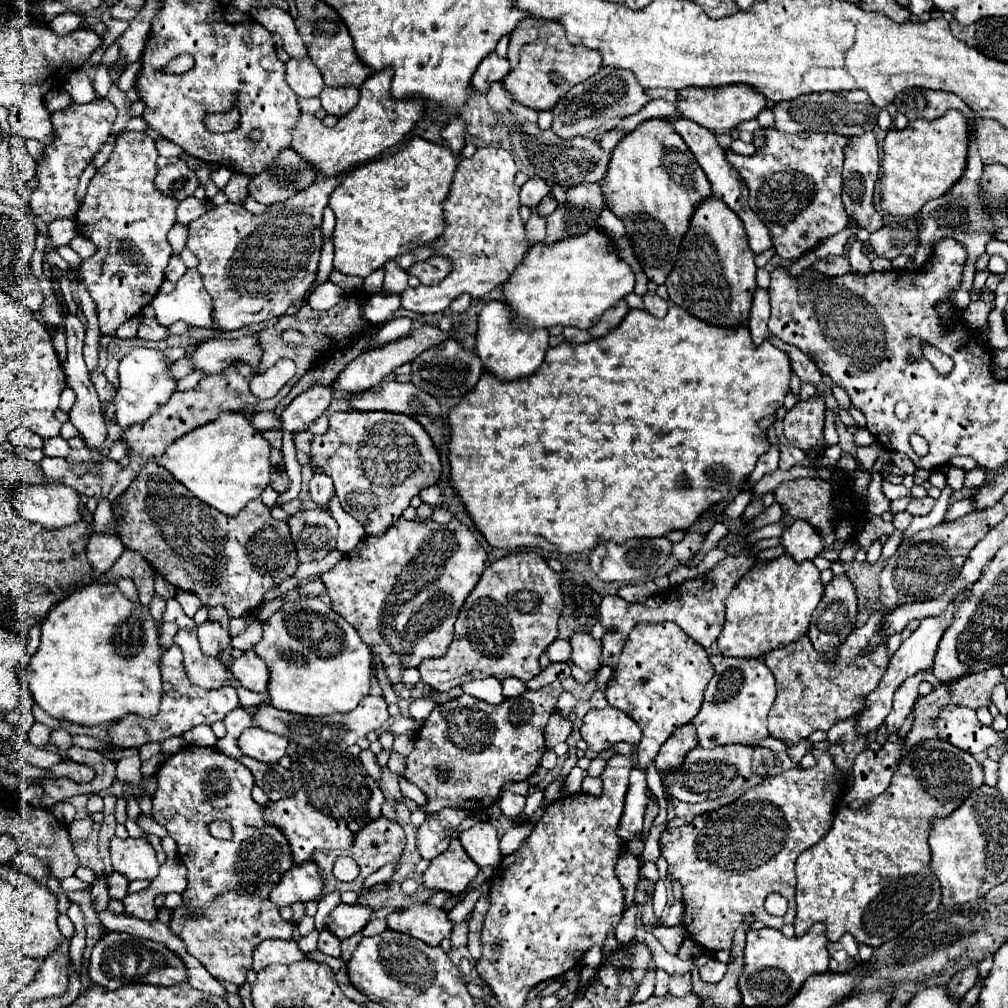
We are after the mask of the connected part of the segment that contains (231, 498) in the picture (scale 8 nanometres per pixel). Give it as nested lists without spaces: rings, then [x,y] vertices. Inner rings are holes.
[[[222,414],[214,422],[194,428],[178,438],[158,458],[180,484],[184,484],[198,500],[214,506],[226,516],[238,514],[250,500],[258,498],[268,484],[270,444],[256,432],[244,414]]]

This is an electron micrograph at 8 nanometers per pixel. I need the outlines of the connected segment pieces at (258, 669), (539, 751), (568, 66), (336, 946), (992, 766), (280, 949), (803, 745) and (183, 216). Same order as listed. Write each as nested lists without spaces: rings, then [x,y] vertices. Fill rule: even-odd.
[[[254,648],[246,650],[242,658],[232,660],[230,670],[234,672],[236,680],[252,690],[252,692],[268,692],[268,682],[270,682],[270,672],[266,662],[254,652]]]
[[[556,680],[496,706],[468,694],[438,704],[418,730],[414,752],[404,770],[404,776],[426,794],[424,814],[434,814],[446,806],[480,812],[498,798],[504,784],[528,780],[538,770],[546,750],[544,726],[556,710],[560,692],[562,684]]]
[[[524,18],[510,34],[508,60],[512,68],[504,78],[506,92],[512,96],[512,100],[536,112],[552,110],[554,104],[574,84],[588,80],[602,66],[602,56],[598,56],[598,52],[588,50],[586,46],[580,46],[580,44],[578,46],[570,44],[560,24],[538,20],[538,18]]]
[[[322,930],[318,938],[318,950],[328,956],[340,956],[340,940],[330,930]]]
[[[986,758],[986,760],[982,762],[982,768],[984,768],[986,784],[988,784],[988,786],[996,786],[996,784],[998,784],[998,762]]]
[[[266,940],[254,950],[254,970],[260,972],[270,964],[292,964],[304,960],[306,956],[300,952],[294,940]]]
[[[800,740],[800,742],[792,744],[792,748],[788,750],[788,756],[798,764],[798,762],[800,762],[800,758],[810,751],[810,748],[812,748],[812,746],[810,746],[806,740]]]
[[[184,198],[176,208],[176,220],[184,226],[204,214],[206,214],[206,200],[198,200],[198,198]]]

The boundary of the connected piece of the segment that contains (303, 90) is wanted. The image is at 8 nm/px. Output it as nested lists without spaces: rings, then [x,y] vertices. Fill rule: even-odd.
[[[310,58],[286,62],[286,82],[300,98],[318,96],[324,88],[322,74],[318,72]]]

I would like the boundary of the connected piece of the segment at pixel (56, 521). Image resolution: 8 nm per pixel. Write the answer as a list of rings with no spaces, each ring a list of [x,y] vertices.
[[[48,482],[42,486],[34,486],[34,488],[18,488],[18,492],[14,492],[12,504],[14,504],[14,510],[22,518],[36,522],[36,524],[42,524],[46,530],[58,530],[58,528],[82,522],[78,492],[66,484]]]

